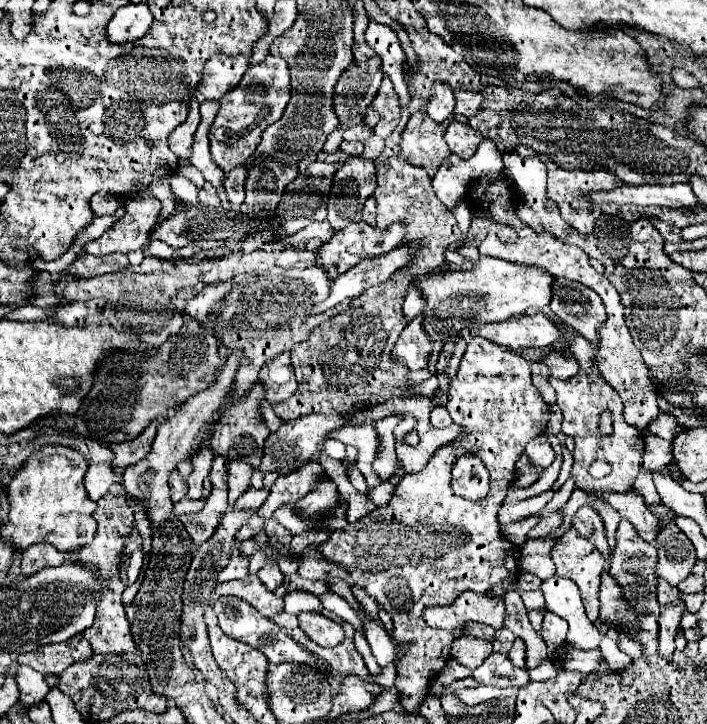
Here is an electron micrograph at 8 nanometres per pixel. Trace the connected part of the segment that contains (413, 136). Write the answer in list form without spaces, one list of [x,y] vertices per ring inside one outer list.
[[[413,113],[405,131],[401,133],[401,151],[405,159],[425,167],[427,173],[433,177],[441,163],[451,155],[443,131],[447,129],[449,121],[437,123],[427,113]]]

